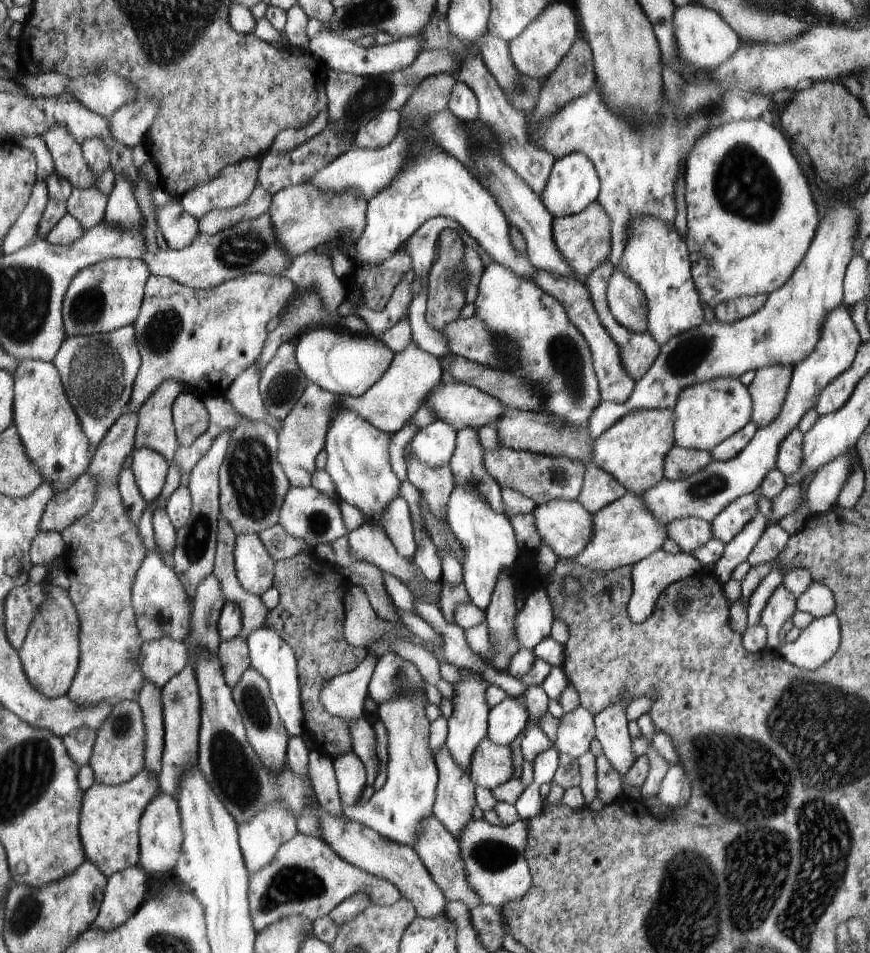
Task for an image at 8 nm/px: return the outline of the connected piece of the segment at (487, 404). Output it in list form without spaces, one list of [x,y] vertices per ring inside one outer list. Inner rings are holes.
[[[442,382],[436,390],[432,390],[428,394],[428,398],[424,400],[424,404],[420,408],[432,408],[434,412],[434,422],[446,422],[448,426],[452,426],[456,430],[456,434],[462,428],[480,428],[482,426],[492,425],[502,418],[506,406],[500,404],[498,400],[494,400],[488,394],[482,394],[480,390],[472,388],[467,384],[461,382],[454,382],[453,384],[444,384]]]

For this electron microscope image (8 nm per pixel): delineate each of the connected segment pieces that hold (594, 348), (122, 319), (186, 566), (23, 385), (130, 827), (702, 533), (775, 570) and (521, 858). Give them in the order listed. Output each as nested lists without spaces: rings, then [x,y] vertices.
[[[538,269],[538,274],[534,276],[532,282],[546,294],[550,294],[552,298],[556,298],[558,302],[562,303],[568,318],[572,321],[572,324],[583,334],[590,352],[592,352],[593,368],[596,372],[596,378],[598,379],[600,392],[606,396],[607,399],[615,401],[616,403],[623,403],[630,398],[636,381],[626,370],[624,370],[624,364],[620,360],[620,351],[612,336],[606,332],[606,329],[600,324],[600,319],[590,298],[588,298],[588,292],[586,287],[579,280],[574,278],[556,278],[552,274],[548,274],[546,270]]]
[[[111,258],[80,270],[70,282],[61,306],[67,336],[109,333],[134,324],[150,276],[142,259]]]
[[[231,430],[222,432],[212,448],[208,449],[208,454],[200,459],[200,462],[192,468],[187,489],[190,491],[192,499],[192,510],[188,516],[188,522],[180,530],[176,530],[176,546],[172,553],[174,560],[174,570],[178,580],[182,583],[186,594],[194,600],[196,590],[204,578],[208,578],[213,572],[215,550],[216,550],[216,528],[218,528],[218,516],[220,516],[219,506],[219,484],[218,472],[224,457],[228,442],[232,436]]]
[[[24,359],[20,361],[14,379],[13,423],[20,442],[42,476],[55,493],[68,490],[76,478],[88,473],[91,447],[82,432],[80,421],[66,398],[60,374],[52,362]]]
[[[141,770],[130,782],[120,786],[95,782],[84,791],[78,828],[84,856],[106,878],[139,864],[139,822],[148,803],[158,794],[159,780],[148,770]]]
[[[699,518],[676,519],[665,527],[667,537],[676,542],[684,553],[698,550],[698,547],[704,546],[713,538],[712,525]]]
[[[774,565],[768,576],[762,579],[762,582],[754,589],[754,592],[748,596],[747,602],[747,628],[756,628],[760,624],[760,614],[768,602],[768,598],[783,584],[784,566]]]
[[[484,819],[468,822],[458,840],[460,856],[464,862],[464,878],[468,878],[468,886],[481,903],[502,908],[507,902],[524,898],[530,890],[532,874],[525,857],[527,836],[528,824],[520,819],[505,827],[490,825]]]

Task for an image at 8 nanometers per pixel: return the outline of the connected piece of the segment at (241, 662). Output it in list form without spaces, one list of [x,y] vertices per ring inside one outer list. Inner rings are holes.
[[[240,637],[234,638],[230,642],[220,639],[217,658],[222,666],[224,680],[231,689],[240,682],[242,674],[251,666],[248,645]]]

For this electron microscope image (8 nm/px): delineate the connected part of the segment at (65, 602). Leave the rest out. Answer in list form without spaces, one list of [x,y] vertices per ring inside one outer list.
[[[48,579],[45,583],[48,598],[36,610],[18,656],[28,682],[44,696],[53,699],[66,695],[76,676],[80,654],[80,620],[68,590],[52,585]]]

